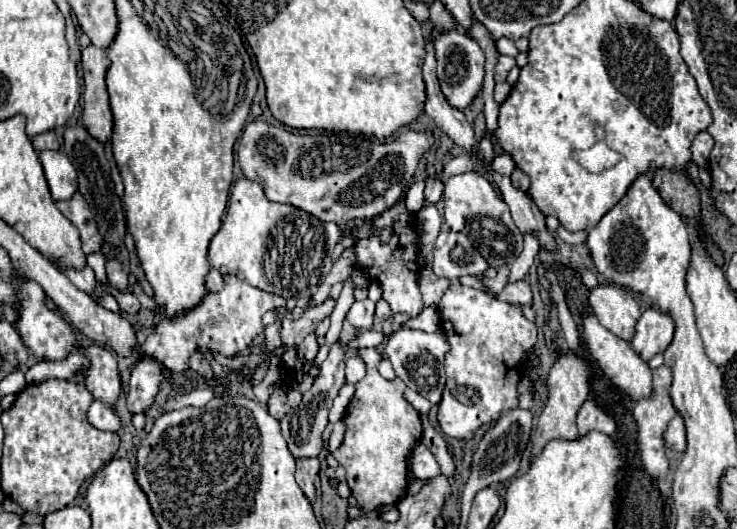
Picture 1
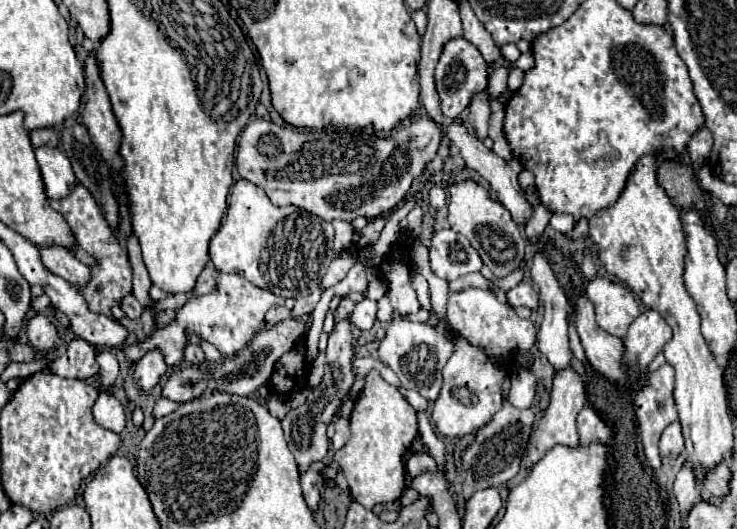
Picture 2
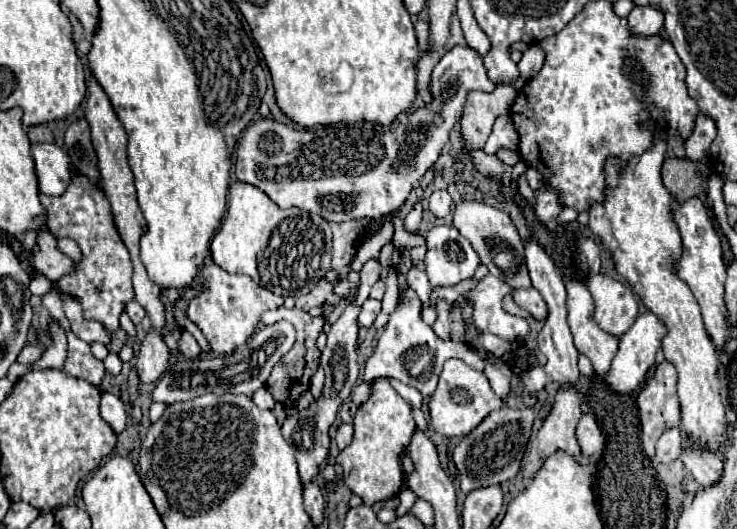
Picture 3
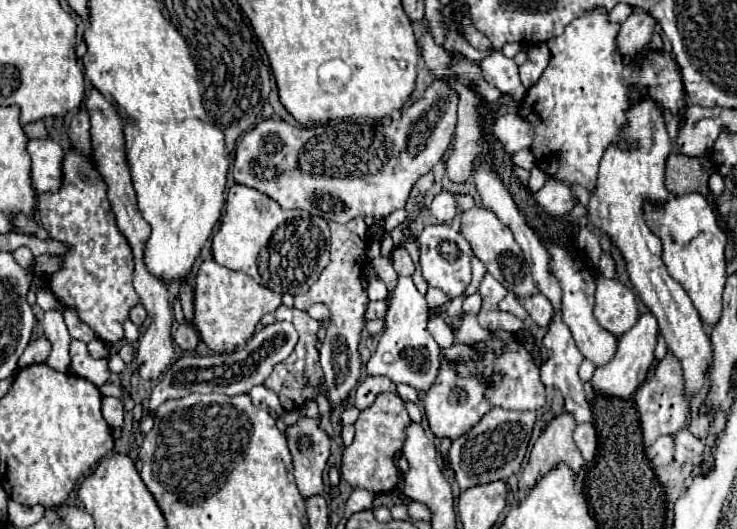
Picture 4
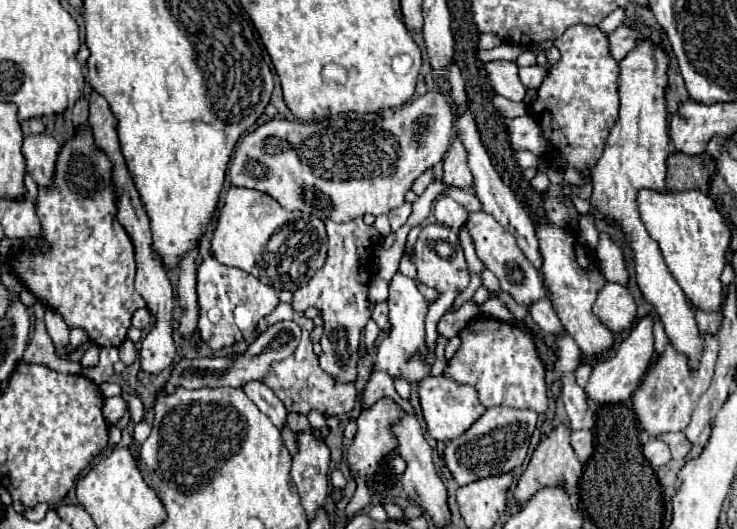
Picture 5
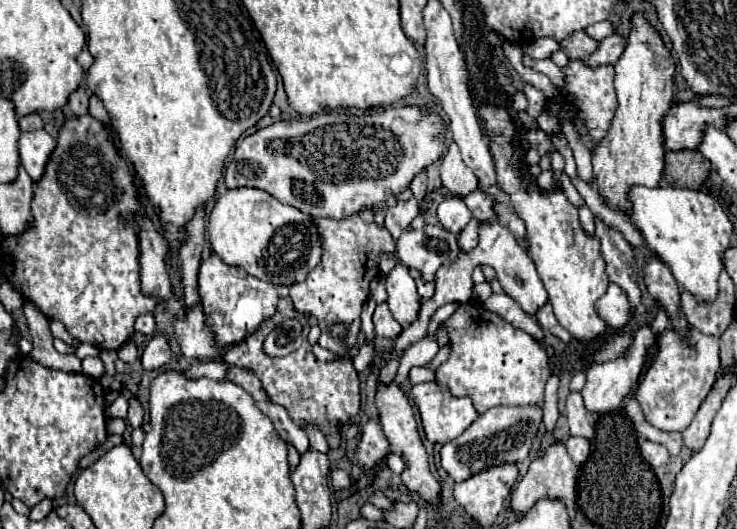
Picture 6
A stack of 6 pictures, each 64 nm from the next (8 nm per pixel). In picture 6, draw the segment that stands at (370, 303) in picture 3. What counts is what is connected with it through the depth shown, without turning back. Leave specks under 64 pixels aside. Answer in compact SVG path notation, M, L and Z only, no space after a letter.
M378 304L376 306L374 326L376 326L378 336L386 336L386 338L400 336L400 324L396 324L396 320L392 320L392 314L388 312L388 304Z

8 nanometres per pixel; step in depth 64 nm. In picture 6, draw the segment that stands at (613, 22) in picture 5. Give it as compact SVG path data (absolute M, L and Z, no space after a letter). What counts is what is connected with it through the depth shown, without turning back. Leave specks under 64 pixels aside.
M604 20L604 22L598 22L598 24L592 24L590 28L586 28L586 32L594 38L594 40L602 40L602 38L606 38L606 36L610 36L612 32L614 32L614 22L610 22L610 20Z

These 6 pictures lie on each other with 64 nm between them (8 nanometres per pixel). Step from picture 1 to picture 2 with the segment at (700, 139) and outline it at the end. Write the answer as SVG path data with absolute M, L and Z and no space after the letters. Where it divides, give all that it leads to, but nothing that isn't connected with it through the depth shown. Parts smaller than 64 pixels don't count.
M700 128L688 144L688 154L690 154L692 162L704 164L710 156L710 150L712 150L712 134L708 132L708 128Z

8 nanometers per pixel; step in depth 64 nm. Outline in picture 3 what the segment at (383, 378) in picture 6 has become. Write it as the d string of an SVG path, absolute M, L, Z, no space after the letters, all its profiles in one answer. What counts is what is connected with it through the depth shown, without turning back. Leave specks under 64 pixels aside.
M360 384L360 386L356 386L356 388L352 390L352 402L354 402L356 406L364 404L364 400L368 400L368 396L370 396L370 390L372 390L370 384Z

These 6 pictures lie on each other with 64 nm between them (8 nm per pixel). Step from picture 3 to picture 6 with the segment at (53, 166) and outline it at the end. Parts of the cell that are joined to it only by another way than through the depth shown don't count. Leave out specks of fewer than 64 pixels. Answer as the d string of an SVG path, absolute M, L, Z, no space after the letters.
M46 130L22 132L20 136L20 160L32 180L40 180L44 176L48 158L56 148L56 140Z

